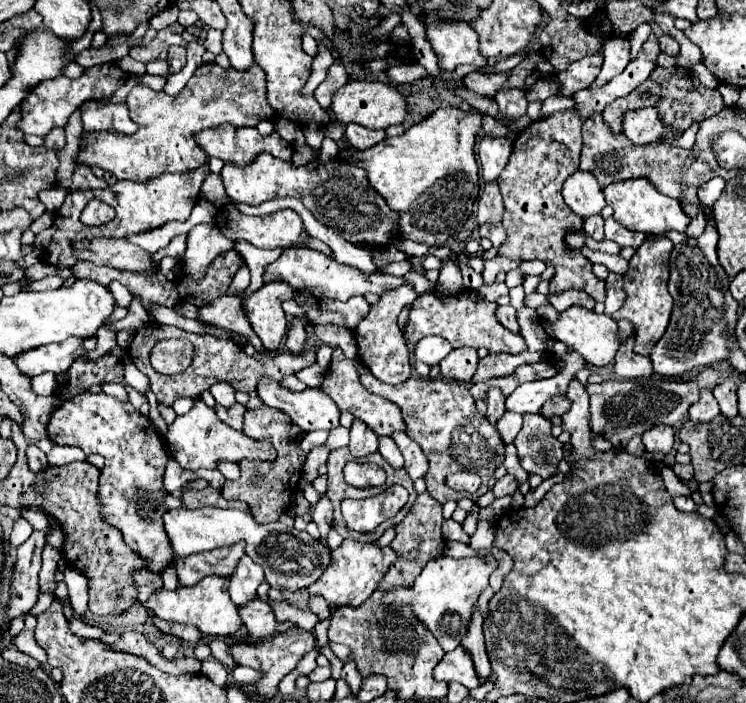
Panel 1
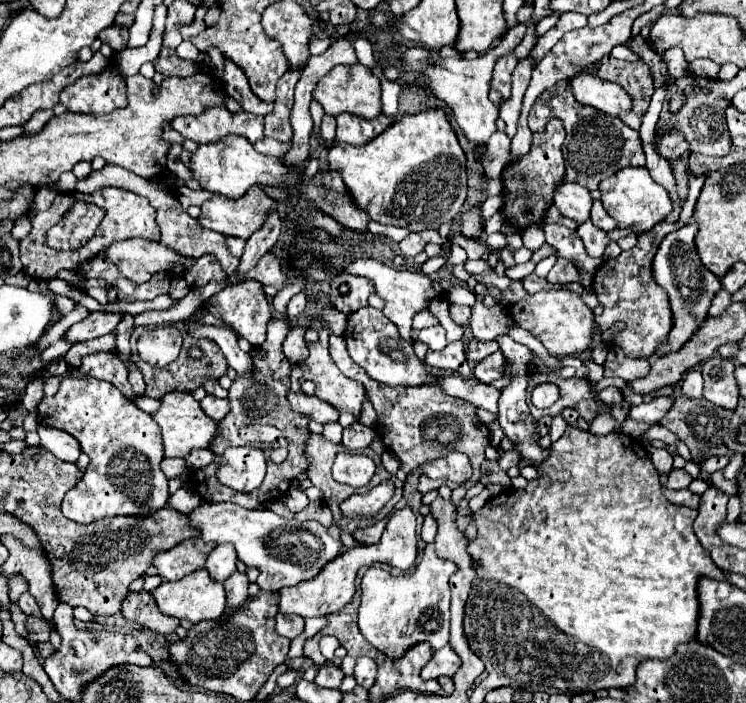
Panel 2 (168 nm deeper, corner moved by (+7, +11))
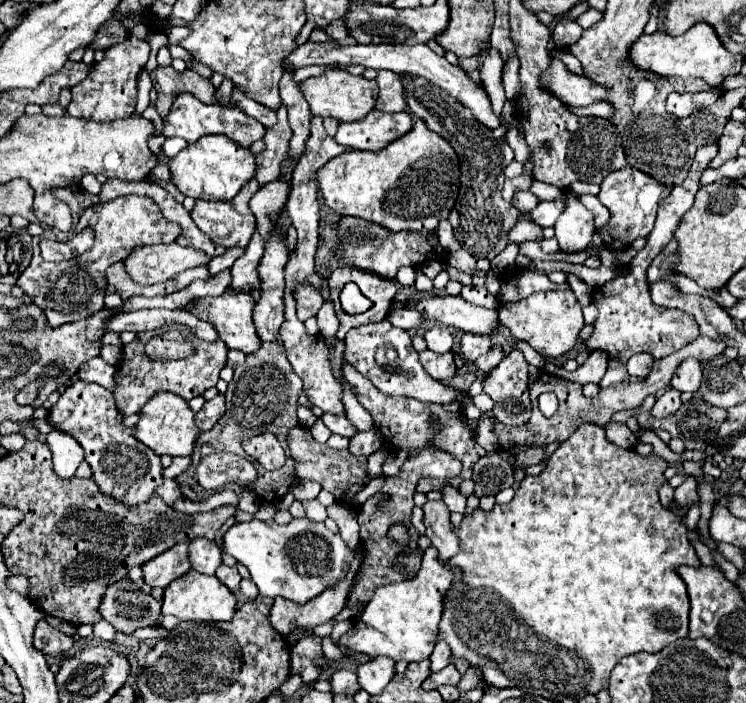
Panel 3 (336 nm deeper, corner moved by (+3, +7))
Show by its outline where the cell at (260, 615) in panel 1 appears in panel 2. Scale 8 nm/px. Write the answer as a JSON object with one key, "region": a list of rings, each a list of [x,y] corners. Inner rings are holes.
{"region":[[[233,572],[233,576],[229,576],[225,582],[225,592],[227,592],[227,606],[229,608],[237,608],[243,606],[249,600],[249,580],[243,572]]]}

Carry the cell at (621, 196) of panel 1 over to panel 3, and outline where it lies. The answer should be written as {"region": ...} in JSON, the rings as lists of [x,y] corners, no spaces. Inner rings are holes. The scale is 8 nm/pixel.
{"region":[[[627,166],[627,168],[621,168],[617,172],[611,172],[603,180],[601,192],[599,192],[599,200],[611,212],[611,222],[601,230],[605,246],[611,250],[621,250],[621,248],[627,248],[637,238],[647,238],[655,226],[659,202],[665,196],[669,196],[669,192],[671,192],[669,186],[657,182],[655,178],[651,178],[649,174],[645,174],[637,168]]]}

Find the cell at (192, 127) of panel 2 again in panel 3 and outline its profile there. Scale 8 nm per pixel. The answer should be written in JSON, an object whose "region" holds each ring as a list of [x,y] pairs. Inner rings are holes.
{"region":[[[181,94],[175,98],[173,102],[173,108],[165,120],[165,126],[163,126],[163,136],[179,136],[179,138],[185,138],[187,142],[197,142],[201,136],[207,136],[207,134],[225,134],[233,140],[237,140],[241,146],[249,148],[255,140],[263,138],[267,132],[267,128],[245,116],[239,108],[225,108],[221,104],[203,104],[201,100],[197,100],[195,96],[191,94]]]}

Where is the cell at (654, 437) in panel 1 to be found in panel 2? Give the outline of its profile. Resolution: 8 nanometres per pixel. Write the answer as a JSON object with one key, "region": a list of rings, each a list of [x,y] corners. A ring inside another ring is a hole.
{"region":[[[657,396],[657,398],[649,400],[649,402],[633,406],[631,412],[629,412],[629,418],[641,420],[641,422],[647,422],[647,424],[653,426],[669,412],[671,406],[673,406],[673,398],[671,396]]]}

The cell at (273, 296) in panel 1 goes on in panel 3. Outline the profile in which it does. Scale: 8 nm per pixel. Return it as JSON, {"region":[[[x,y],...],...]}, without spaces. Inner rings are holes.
{"region":[[[229,290],[217,298],[197,298],[187,304],[187,310],[193,312],[197,318],[209,320],[211,324],[215,324],[215,328],[217,328],[217,332],[221,332],[221,340],[227,344],[227,348],[237,348],[245,354],[251,354],[261,348],[261,340],[259,340],[255,324],[253,324],[253,308],[255,308],[255,300],[253,300],[251,292],[229,292]]]}

